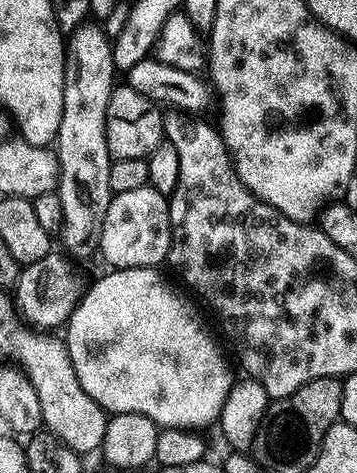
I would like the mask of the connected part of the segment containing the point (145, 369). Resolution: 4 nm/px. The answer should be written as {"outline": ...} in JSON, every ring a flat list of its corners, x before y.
{"outline":[[157,267,152,268,120,268,117,270,107,271,107,276,102,276,98,281,91,283,86,289,86,293,82,295,82,301,76,306,76,310,64,328,64,339,66,341,66,349,70,355,70,361,74,367,76,378,80,382,80,386,84,390,84,394,88,394,88,398,92,398,107,413,117,414,120,412,131,412,132,414,144,414,152,421,152,423,162,428,181,428,183,430,202,430,200,428,209,429,210,423,217,421,222,415,222,407,224,406,224,398,228,398,230,388,236,382,236,376,230,373,230,364,226,361,226,356,222,353,220,345,214,341,212,333,206,329,206,324,202,321,200,313,194,309,194,304,190,300,185,300,164,277,158,273]]}

